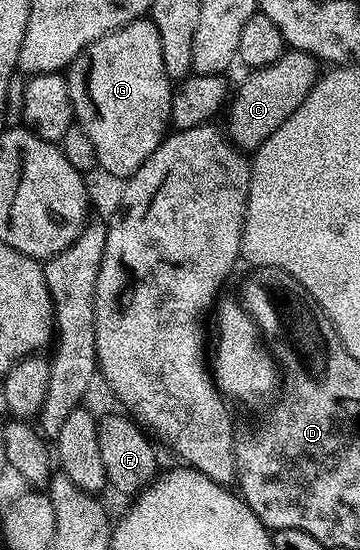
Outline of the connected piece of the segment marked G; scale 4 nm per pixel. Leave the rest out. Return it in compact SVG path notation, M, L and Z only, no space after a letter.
M148 17L138 18L95 40L68 67L67 77L73 101L73 117L76 125L81 126L87 136L91 136L91 144L95 144L98 167L128 179L144 164L147 156L159 148L171 126L169 117L175 86L163 68L163 52L155 24Z

